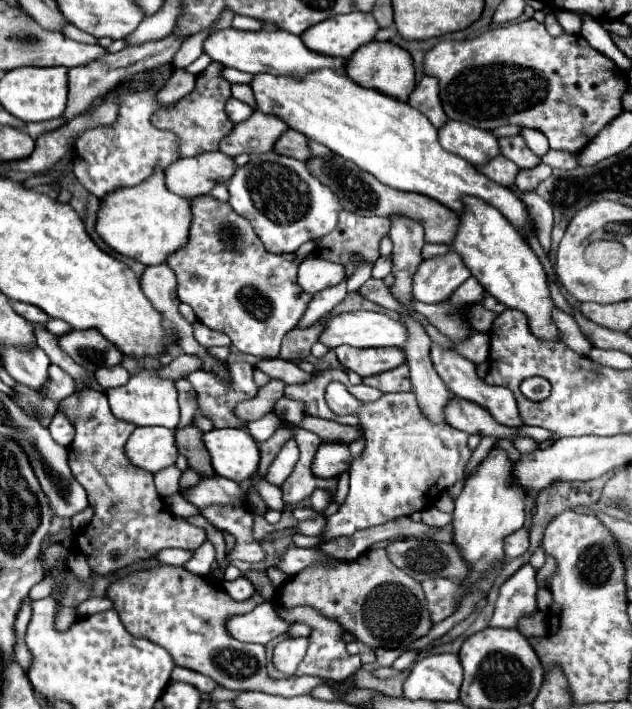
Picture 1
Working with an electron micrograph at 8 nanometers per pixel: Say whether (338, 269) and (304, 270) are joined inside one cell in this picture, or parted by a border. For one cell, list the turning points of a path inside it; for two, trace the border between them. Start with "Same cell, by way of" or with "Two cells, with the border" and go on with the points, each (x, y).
Same cell, by way of (321, 270)

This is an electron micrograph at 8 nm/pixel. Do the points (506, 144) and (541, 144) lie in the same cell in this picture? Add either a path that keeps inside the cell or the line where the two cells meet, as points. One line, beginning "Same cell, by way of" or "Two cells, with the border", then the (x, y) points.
Two cells, with the border (519, 135), (522, 135), (522, 138), (524, 138), (526, 144), (539, 157), (541, 157)

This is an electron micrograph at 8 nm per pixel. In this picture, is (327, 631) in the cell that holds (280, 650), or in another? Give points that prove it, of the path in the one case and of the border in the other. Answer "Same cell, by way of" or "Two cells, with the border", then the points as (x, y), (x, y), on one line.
Two cells, with the border (293, 677), (308, 651), (309, 637)

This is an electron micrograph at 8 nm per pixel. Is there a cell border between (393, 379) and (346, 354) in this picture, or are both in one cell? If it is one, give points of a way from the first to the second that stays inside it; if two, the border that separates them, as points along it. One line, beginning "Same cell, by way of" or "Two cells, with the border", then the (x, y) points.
Two cells, with the border (363, 379), (368, 376), (382, 374), (382, 372), (387, 372), (388, 370), (392, 370), (392, 368), (397, 368), (398, 366), (401, 366), (405, 363)

